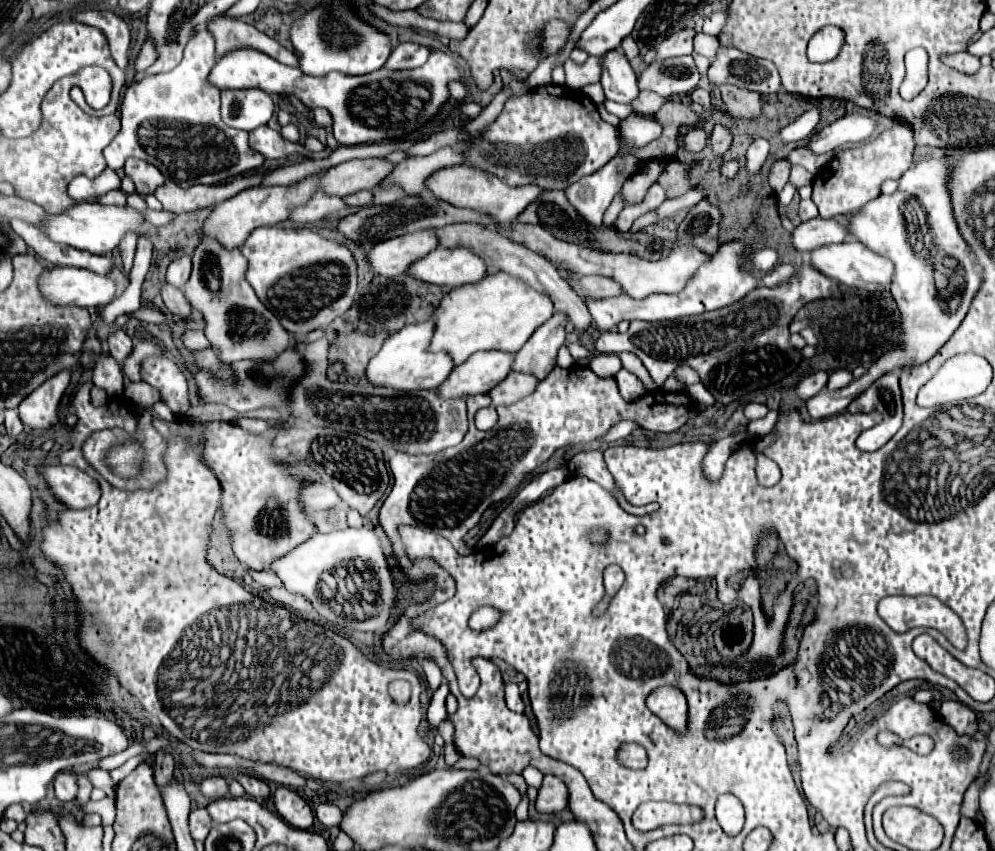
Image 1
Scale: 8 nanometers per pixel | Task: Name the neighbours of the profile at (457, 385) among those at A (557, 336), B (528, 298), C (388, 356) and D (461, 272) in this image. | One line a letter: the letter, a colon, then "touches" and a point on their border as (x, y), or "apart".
A: touches (512, 361)
B: touches (485, 350)
C: touches (445, 378)
D: apart

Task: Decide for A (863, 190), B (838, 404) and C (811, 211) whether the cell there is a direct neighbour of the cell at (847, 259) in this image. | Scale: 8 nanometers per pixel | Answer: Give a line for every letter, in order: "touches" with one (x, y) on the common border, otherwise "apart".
A: apart
B: touches (880, 254)
C: apart

